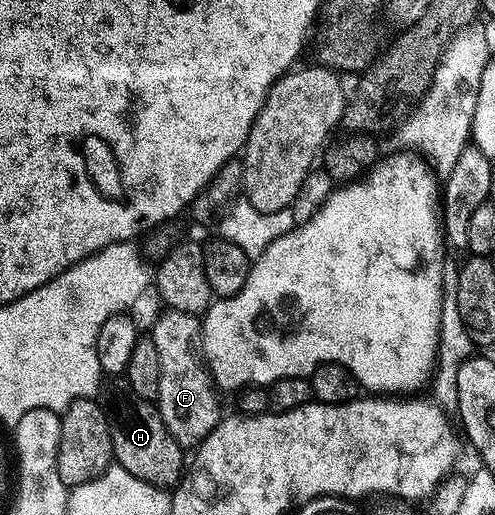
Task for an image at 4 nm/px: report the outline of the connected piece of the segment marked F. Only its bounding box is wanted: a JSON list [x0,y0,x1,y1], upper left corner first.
[152,308,220,448]

